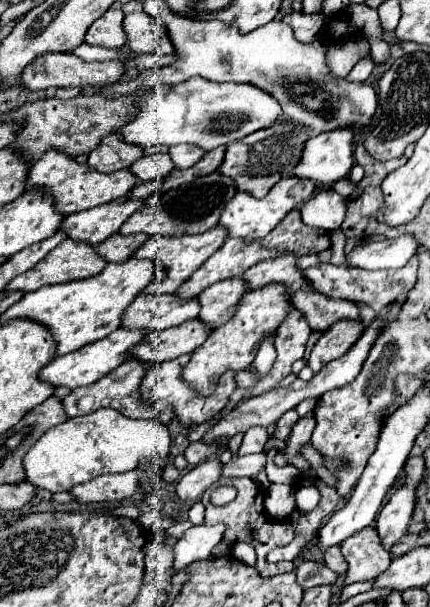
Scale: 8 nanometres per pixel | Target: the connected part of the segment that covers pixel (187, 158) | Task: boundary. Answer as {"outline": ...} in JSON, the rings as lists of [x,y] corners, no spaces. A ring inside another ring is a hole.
{"outline":[[[179,144],[179,146],[171,146],[169,154],[175,162],[175,168],[189,168],[195,162],[201,160],[201,156],[205,154],[203,150],[199,150],[197,146],[187,146],[187,144]]]}

